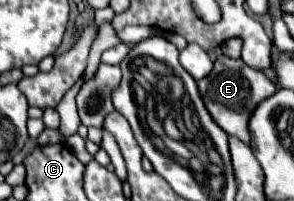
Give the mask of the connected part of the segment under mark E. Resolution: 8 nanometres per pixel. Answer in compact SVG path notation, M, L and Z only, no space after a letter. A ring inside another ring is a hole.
M219 56L215 60L215 66L211 70L209 76L205 76L203 80L197 82L203 102L207 106L207 110L213 114L213 120L229 134L229 136L237 136L239 140L243 140L245 144L249 144L249 114L255 110L255 106L273 96L277 86L259 70L253 70L251 66L247 66L241 58L233 60L229 56Z

